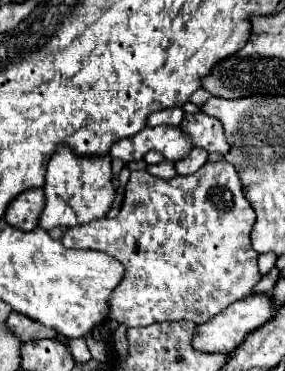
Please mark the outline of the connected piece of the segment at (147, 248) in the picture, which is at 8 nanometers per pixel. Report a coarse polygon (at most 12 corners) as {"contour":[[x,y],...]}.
{"contour":[[226,159],[132,171],[68,249],[126,267],[126,327],[206,323],[260,281]]}

